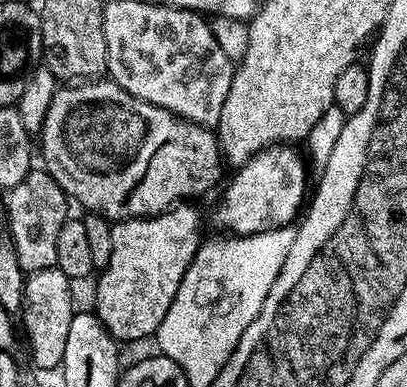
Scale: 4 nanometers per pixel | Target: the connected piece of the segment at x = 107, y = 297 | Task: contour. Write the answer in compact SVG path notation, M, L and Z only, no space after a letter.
M178 203L156 217L134 217L110 228L111 263L98 276L95 312L114 341L152 338L163 323L163 315L167 315L179 283L203 243L201 217L191 206Z

